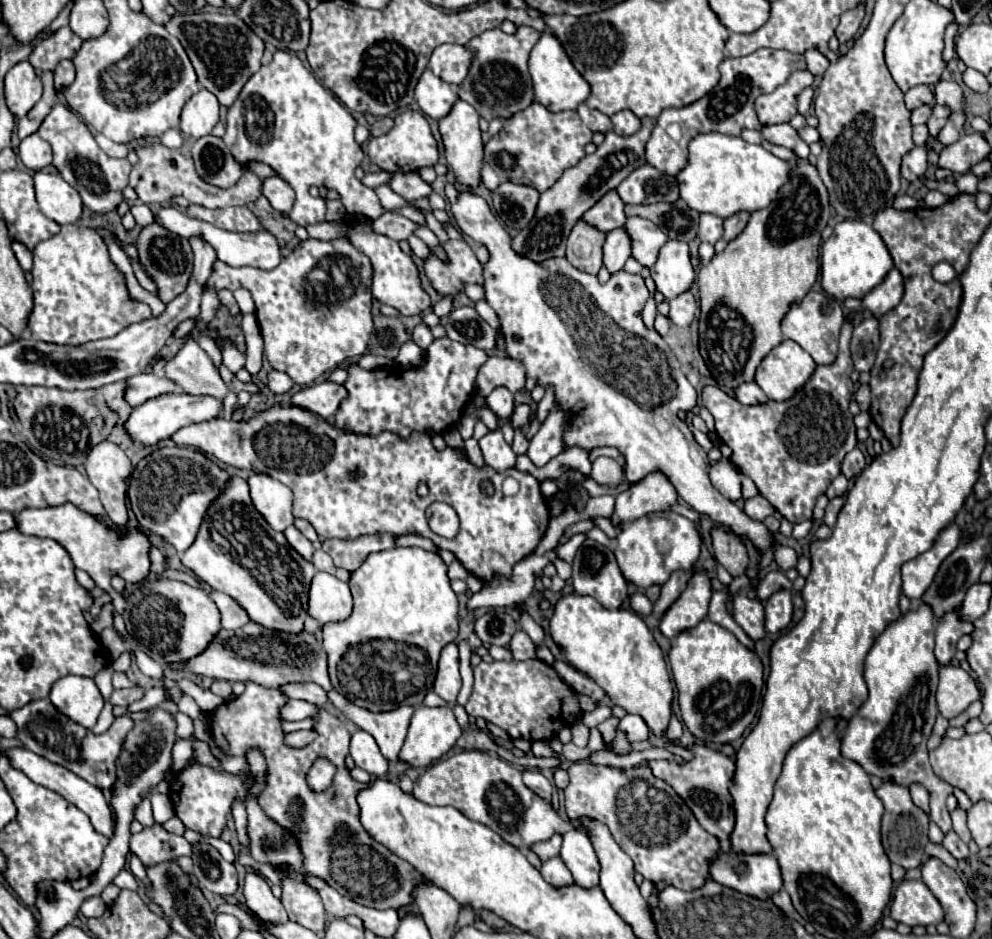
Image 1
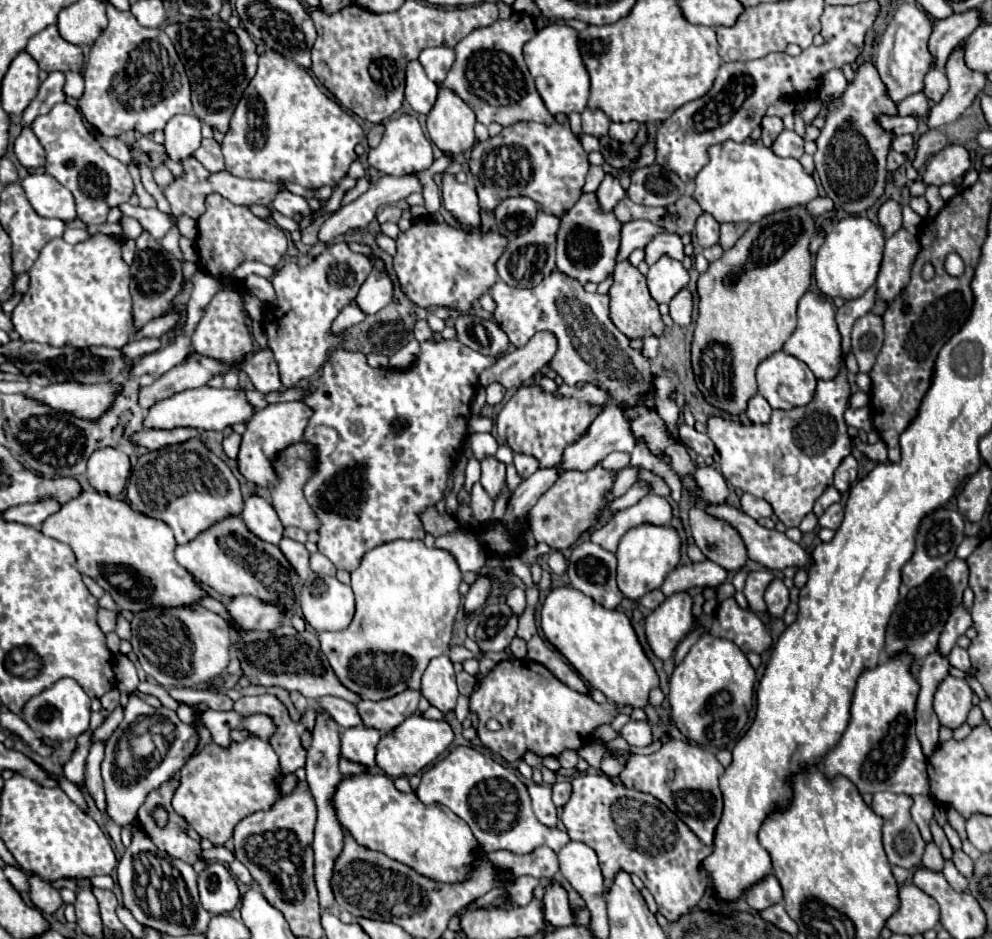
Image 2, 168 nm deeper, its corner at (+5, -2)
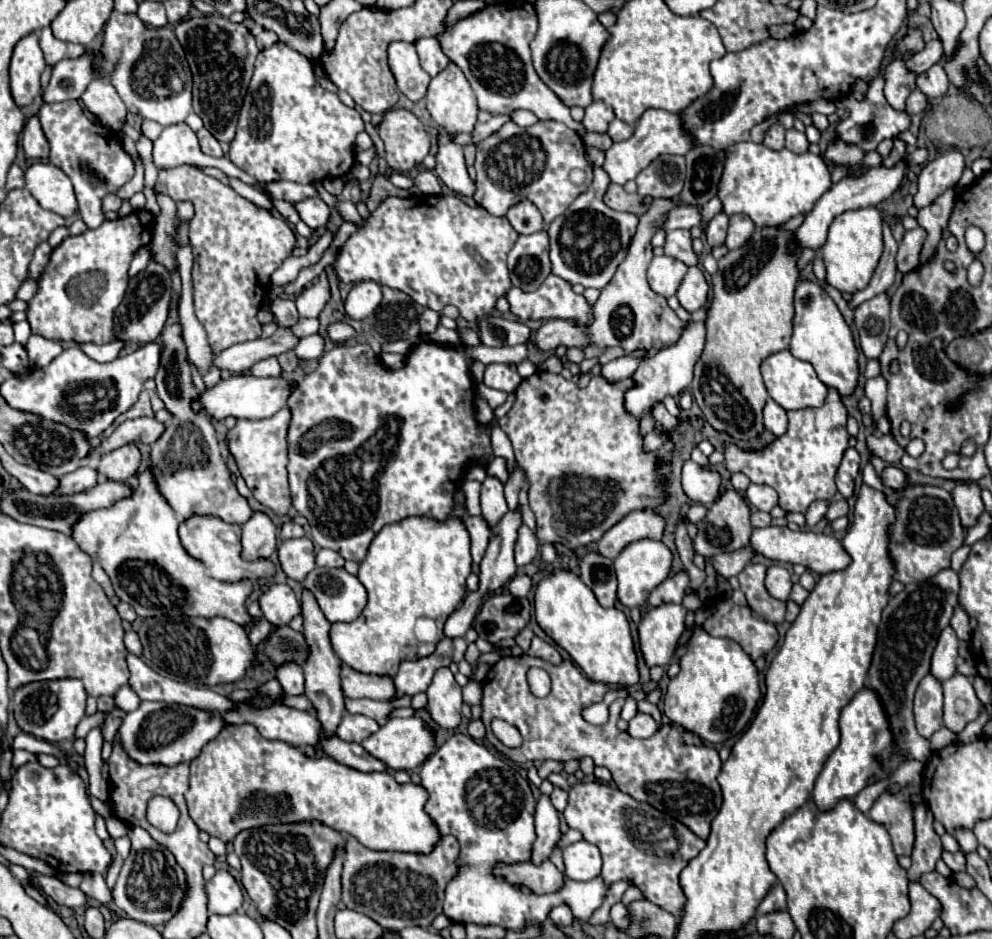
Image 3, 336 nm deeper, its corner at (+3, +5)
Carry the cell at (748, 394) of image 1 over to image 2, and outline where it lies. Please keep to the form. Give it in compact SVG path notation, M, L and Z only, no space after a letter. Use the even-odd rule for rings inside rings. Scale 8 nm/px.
M754 394L750 400L748 400L748 408L746 408L746 416L752 420L752 422L768 422L770 420L770 414L772 414L772 408L770 404L760 396L760 394Z

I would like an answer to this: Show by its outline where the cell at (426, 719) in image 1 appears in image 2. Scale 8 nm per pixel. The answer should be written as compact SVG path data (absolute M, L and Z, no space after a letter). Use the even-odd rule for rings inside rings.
M412 714L400 724L394 734L382 736L378 742L378 752L376 752L376 764L388 774L388 776L414 776L428 764L432 764L438 756L444 754L444 750L452 744L454 732L448 722L438 722L438 720L428 720L422 714Z

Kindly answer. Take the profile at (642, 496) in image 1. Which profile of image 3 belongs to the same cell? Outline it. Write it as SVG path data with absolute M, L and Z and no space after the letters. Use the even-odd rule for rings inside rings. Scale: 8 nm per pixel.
M652 509L644 511L632 511L626 515L618 525L614 525L610 531L604 533L604 537L598 541L598 553L602 557L616 559L616 555L630 543L640 539L660 539L664 531L664 519L656 515Z

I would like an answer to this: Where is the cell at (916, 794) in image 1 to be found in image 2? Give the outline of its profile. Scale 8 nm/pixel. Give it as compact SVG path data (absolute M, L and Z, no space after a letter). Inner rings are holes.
M912 796L914 804L912 804L912 818L914 822L918 824L920 832L922 832L922 838L926 842L932 840L932 834L930 834L930 820L934 816L934 800L926 798L926 796Z

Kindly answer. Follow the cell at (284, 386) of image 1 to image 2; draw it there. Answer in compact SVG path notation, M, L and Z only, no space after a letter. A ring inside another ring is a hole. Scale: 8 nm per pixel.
M258 352L252 358L248 358L244 362L244 370L250 376L254 388L264 392L264 394L266 392L276 392L276 390L282 388L278 368L276 368L272 356L266 354L266 352Z

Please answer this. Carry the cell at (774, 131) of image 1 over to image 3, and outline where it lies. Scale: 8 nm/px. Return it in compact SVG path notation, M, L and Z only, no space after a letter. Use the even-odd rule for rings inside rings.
M790 129L786 131L786 149L790 149L792 153L806 153L808 151L808 139L804 133L796 131L796 129Z

